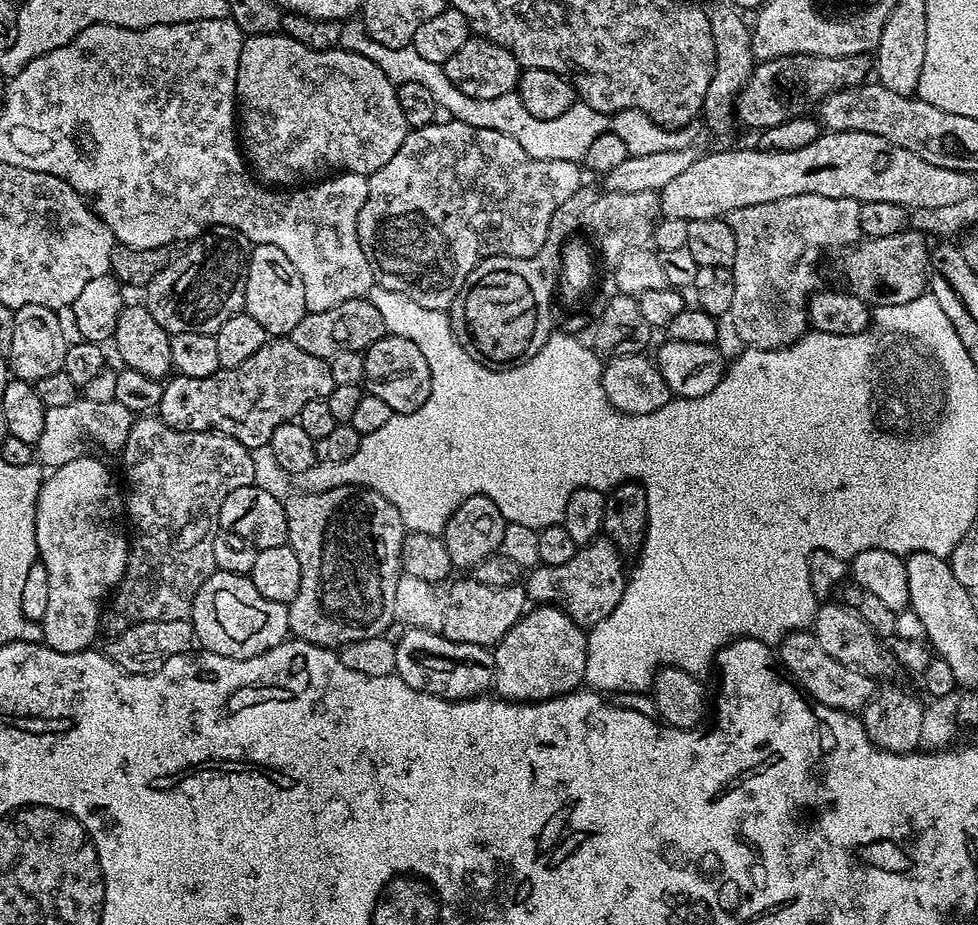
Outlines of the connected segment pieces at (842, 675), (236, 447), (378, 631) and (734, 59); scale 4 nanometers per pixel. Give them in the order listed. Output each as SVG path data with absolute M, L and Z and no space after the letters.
M811 631L792 632L780 641L778 651L780 651L780 656L778 652L779 663L780 660L784 663L783 671L819 704L825 704L843 712L860 714L863 713L869 700L876 695L877 681L873 680L871 676L862 674L856 668L842 666L842 662L830 658L830 654L826 654L826 650L822 650L822 646L818 646Z
M166 426L166 430L162 428L162 440L160 440L160 448L148 448L148 450L123 450L122 460L124 460L124 480L128 483L128 496L126 492L126 516L132 519L132 528L136 531L136 537L133 535L130 540L128 549L128 569L124 572L124 578L120 581L115 589L114 595L111 597L112 605L107 605L106 611L102 616L102 628L109 637L122 634L130 626L138 626L138 622L170 622L171 620L187 620L192 615L192 607L194 606L194 598L198 594L198 590L206 582L206 578L210 578L212 573L217 571L214 562L214 538L220 528L220 511L222 510L222 502L226 502L226 498L234 490L238 490L242 486L250 486L256 484L256 460L253 449L242 446L242 442L238 442L229 436L223 436L221 432L183 432L182 430L174 430L170 426Z
M352 484L338 486L334 490L322 490L321 492L293 491L292 497L284 500L286 510L286 526L288 527L287 544L298 554L298 562L302 565L302 586L298 586L298 598L294 598L288 605L288 631L297 640L305 640L316 644L320 648L339 650L350 642L362 642L362 638L374 638L382 636L386 626L390 626L396 619L394 614L394 593L398 587L398 578L402 575L400 567L400 555L402 554L402 542L406 535L406 529L398 510L385 496L378 494L373 488L356 488Z
M720 4L709 11L711 33L714 37L715 72L711 76L706 98L703 99L701 117L705 127L722 134L733 123L734 103L756 65L752 48L752 33L743 16L733 5Z

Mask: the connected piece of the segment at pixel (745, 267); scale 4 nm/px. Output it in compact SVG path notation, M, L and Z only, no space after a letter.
M795 196L762 206L746 206L728 215L727 222L734 230L734 302L730 321L745 345L754 348L786 348L809 331L808 298L817 287L816 263L827 248L843 250L861 239L859 200Z

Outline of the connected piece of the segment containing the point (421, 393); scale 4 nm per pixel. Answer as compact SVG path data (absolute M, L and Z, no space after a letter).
M385 334L378 342L374 342L374 346L367 348L362 355L364 358L363 387L366 389L367 395L382 398L382 402L386 402L386 406L390 406L393 414L397 416L410 414L414 410L418 410L418 406L422 406L422 402L426 402L426 398L430 398L432 389L430 366L426 363L422 350L418 350L418 346L414 346L414 342L410 342L410 338Z

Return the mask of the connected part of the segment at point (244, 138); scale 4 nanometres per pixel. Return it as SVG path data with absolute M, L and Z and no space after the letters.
M283 34L249 35L244 41L242 54L238 58L238 78L236 79L238 140L242 145L247 163L255 169L261 181L272 186L308 186L313 182L325 179L329 175L328 168L336 168L332 170L339 170L341 173L357 172L359 176L369 177L382 166L386 166L386 162L390 162L390 158L394 158L394 154L398 154L398 146L402 146L402 142L410 130L406 118L402 118L402 106L398 106L396 90L397 85L388 80L386 74L382 74L382 70L378 70L378 66L374 66L374 62L370 62L370 58L362 58L362 54L347 52L339 46L325 52L310 50L306 46L302 46L302 42L294 42L294 38Z

